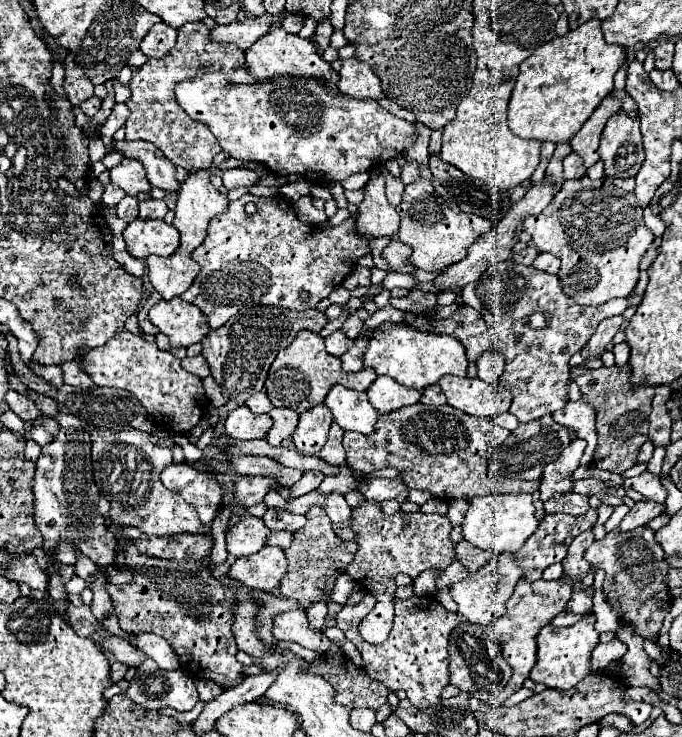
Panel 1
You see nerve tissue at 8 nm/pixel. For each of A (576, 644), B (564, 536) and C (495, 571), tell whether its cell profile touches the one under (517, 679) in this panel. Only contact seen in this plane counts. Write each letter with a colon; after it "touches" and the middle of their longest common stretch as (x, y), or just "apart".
A: touches (536, 649)
B: touches (530, 578)
C: touches (505, 602)

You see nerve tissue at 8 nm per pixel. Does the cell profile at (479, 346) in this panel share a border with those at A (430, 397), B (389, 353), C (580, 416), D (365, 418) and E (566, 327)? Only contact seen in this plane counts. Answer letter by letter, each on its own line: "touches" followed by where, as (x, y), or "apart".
A: apart
B: touches (457, 339)
C: apart
D: apart
E: touches (482, 318)

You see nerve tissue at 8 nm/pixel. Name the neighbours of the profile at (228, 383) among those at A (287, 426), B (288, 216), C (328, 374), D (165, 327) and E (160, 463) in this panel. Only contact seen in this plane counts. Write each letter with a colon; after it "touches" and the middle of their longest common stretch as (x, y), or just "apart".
A: apart
B: touches (281, 306)
C: touches (285, 348)
D: touches (207, 336)
E: apart

